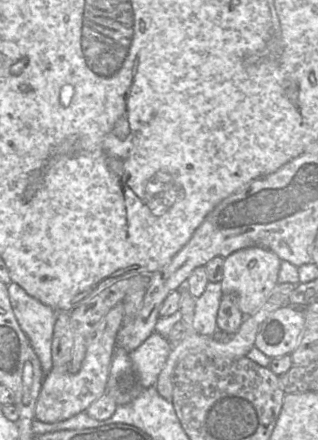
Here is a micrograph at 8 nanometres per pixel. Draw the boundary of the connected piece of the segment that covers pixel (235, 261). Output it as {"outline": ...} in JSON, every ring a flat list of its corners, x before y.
{"outline":[[247,247,230,254,225,258,223,279,220,282,223,295,228,296,245,316,252,315,274,292,280,264,279,256,264,247]]}

